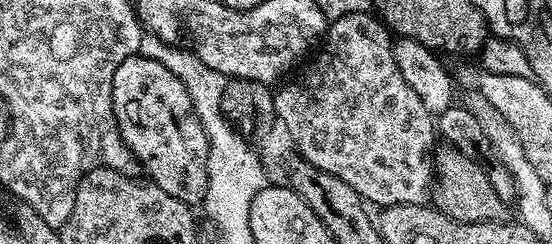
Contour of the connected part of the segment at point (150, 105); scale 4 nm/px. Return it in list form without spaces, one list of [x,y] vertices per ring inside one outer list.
[[[145,54],[132,55],[120,62],[114,71],[112,106],[118,128],[122,131],[122,143],[134,151],[134,156],[148,176],[150,172],[149,179],[160,186],[164,194],[172,194],[172,198],[180,198],[180,202],[191,206],[201,205],[208,190],[208,138],[180,78],[173,76],[164,65],[150,60]]]

